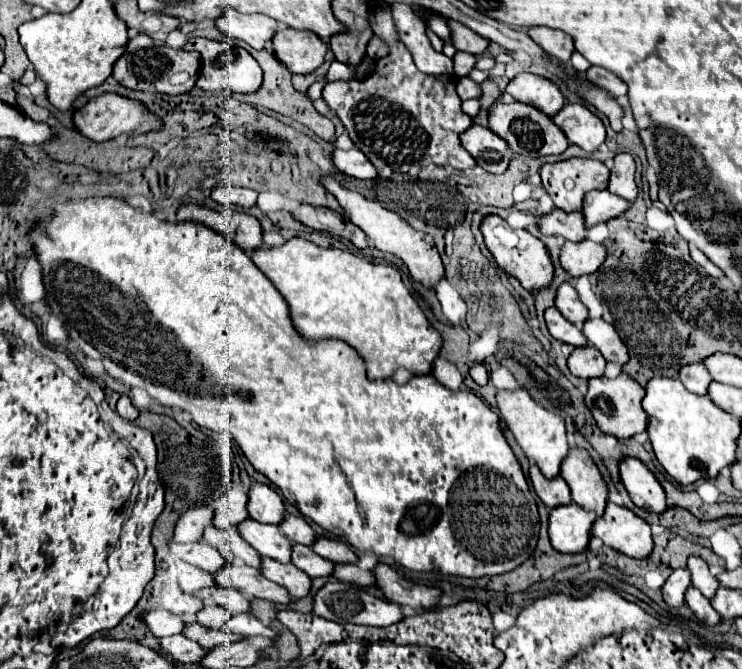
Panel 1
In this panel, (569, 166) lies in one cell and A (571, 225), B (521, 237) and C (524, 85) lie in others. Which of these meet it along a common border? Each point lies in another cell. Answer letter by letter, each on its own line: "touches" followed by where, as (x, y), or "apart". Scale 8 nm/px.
A: touches (566, 211)
B: apart
C: apart

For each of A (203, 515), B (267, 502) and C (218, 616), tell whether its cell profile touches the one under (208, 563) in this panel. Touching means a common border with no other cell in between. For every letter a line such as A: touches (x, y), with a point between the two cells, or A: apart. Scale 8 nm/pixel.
A: touches (185, 542)
B: apart
C: apart

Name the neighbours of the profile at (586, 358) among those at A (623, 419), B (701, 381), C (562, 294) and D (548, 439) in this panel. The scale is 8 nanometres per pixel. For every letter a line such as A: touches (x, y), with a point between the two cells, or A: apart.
A: touches (595, 377)
B: apart
C: apart
D: apart

